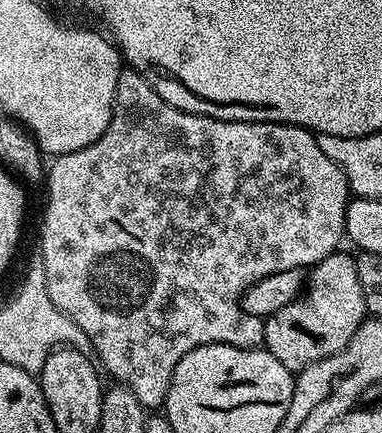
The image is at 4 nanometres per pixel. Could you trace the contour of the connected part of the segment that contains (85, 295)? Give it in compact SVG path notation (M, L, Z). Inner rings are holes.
M124 69L117 81L113 113L103 136L85 149L54 156L52 163L55 164L52 167L50 164L45 175L47 208L43 211L37 251L38 258L43 260L49 301L53 301L53 305L57 305L57 309L77 325L77 329L81 329L88 344L91 342L90 350L101 367L103 362L102 370L107 370L116 384L129 388L141 405L152 409L166 404L173 369L177 369L177 361L194 347L224 343L255 349L263 343L264 320L245 313L243 295L254 283L261 281L261 277L269 277L269 273L298 267L310 269L325 257L336 254L340 250L339 242L345 239L345 213L353 198L345 173L333 160L325 157L325 153L321 153L318 138L307 128L288 123L225 121L182 111L162 99L141 73L130 69Z

